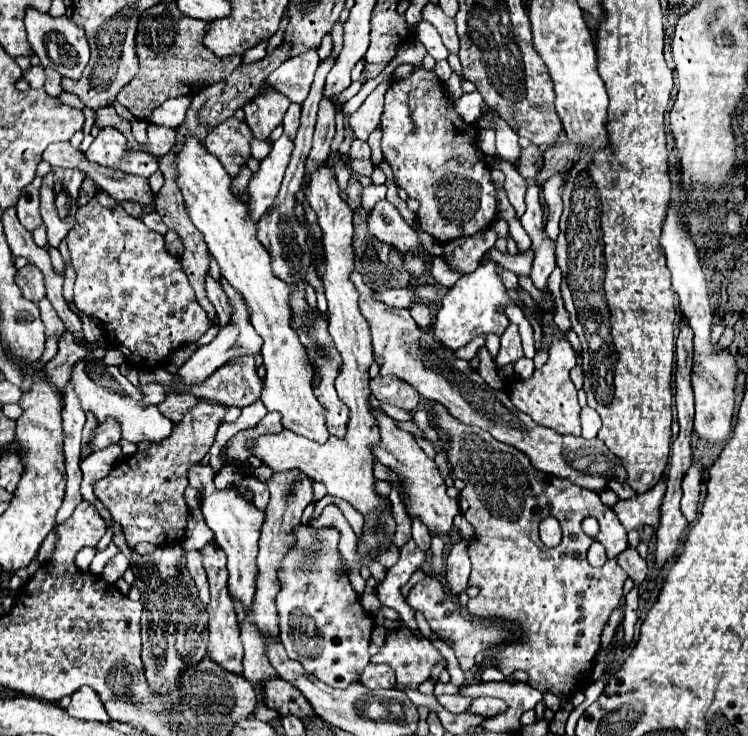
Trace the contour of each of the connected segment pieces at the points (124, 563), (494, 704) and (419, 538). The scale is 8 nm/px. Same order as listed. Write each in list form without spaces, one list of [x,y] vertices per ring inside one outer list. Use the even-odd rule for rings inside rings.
[[[119,552],[119,554],[115,554],[113,558],[109,558],[107,560],[107,564],[105,564],[105,570],[103,570],[103,580],[105,582],[109,582],[109,584],[115,584],[121,576],[123,576],[123,572],[129,568],[129,560],[123,556],[123,552]]]
[[[487,696],[475,698],[471,702],[471,706],[467,708],[469,714],[479,714],[479,716],[485,716],[485,718],[497,716],[497,714],[501,714],[505,710],[507,710],[507,706],[505,706],[503,700],[499,700],[499,698],[487,698]]]
[[[413,520],[413,540],[419,548],[423,548],[423,540],[431,540],[429,530],[423,524],[419,524],[419,520]]]

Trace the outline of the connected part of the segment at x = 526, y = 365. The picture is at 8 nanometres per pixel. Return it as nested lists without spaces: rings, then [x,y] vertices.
[[[519,358],[515,364],[513,364],[513,370],[515,370],[515,378],[529,378],[533,374],[533,360],[529,358]]]

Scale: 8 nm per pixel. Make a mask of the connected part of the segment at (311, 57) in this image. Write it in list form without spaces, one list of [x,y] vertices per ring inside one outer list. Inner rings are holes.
[[[317,50],[305,52],[305,56],[297,56],[293,60],[285,60],[275,72],[271,72],[271,76],[267,76],[257,94],[265,94],[269,88],[273,88],[275,92],[287,96],[293,104],[303,106],[313,84],[317,64],[319,64]]]

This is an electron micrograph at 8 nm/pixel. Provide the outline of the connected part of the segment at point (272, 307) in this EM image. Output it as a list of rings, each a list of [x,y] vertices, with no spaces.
[[[187,136],[187,144],[177,156],[177,168],[177,182],[193,224],[205,236],[209,254],[221,266],[221,274],[225,274],[227,282],[243,296],[251,314],[251,324],[263,338],[261,356],[267,368],[267,376],[261,400],[265,408],[269,412],[275,410],[281,414],[281,424],[285,430],[325,444],[329,438],[325,428],[325,408],[313,394],[311,372],[305,364],[305,350],[289,326],[289,284],[273,274],[269,254],[256,236],[257,221],[248,218],[246,203],[240,201],[231,190],[229,174],[217,160],[213,160],[213,156],[209,156],[205,146],[195,136]]]

